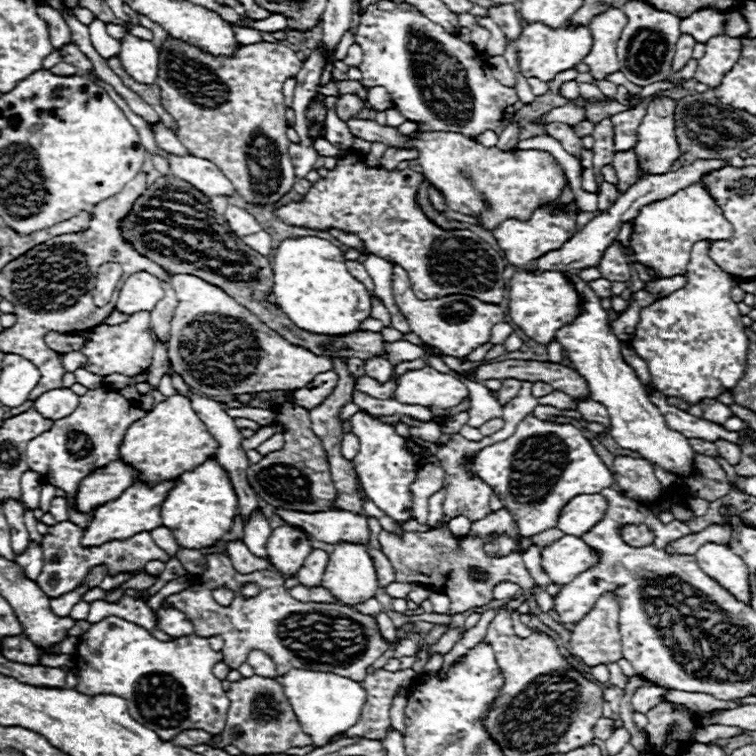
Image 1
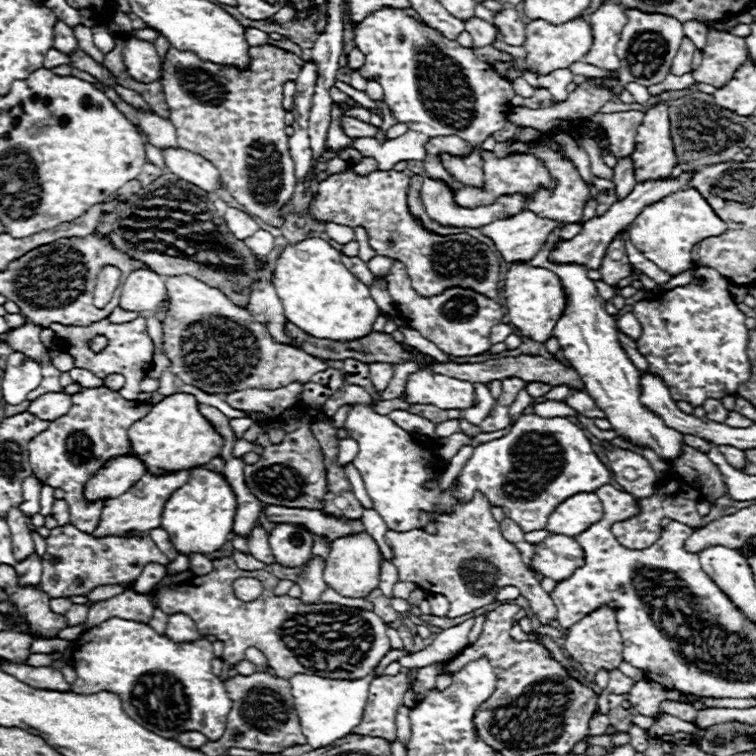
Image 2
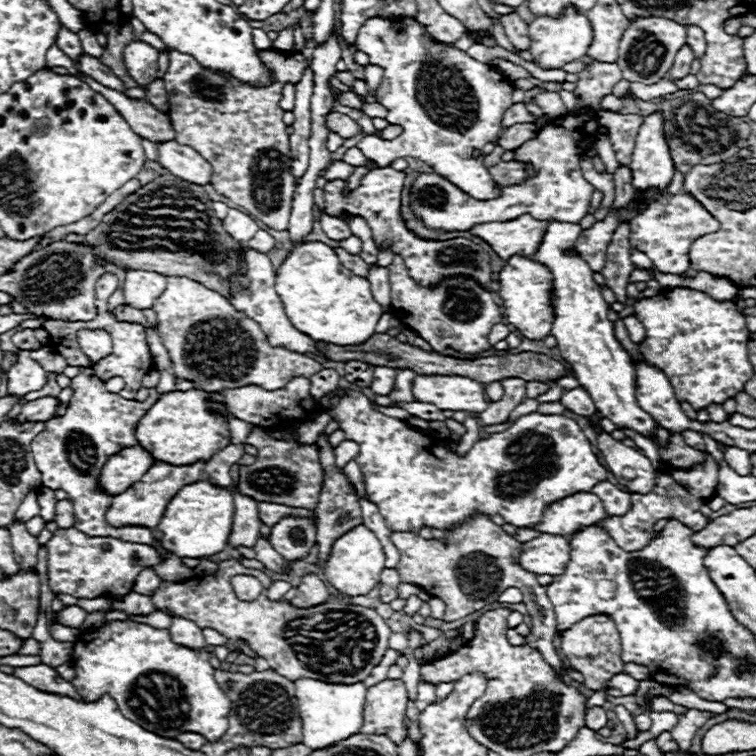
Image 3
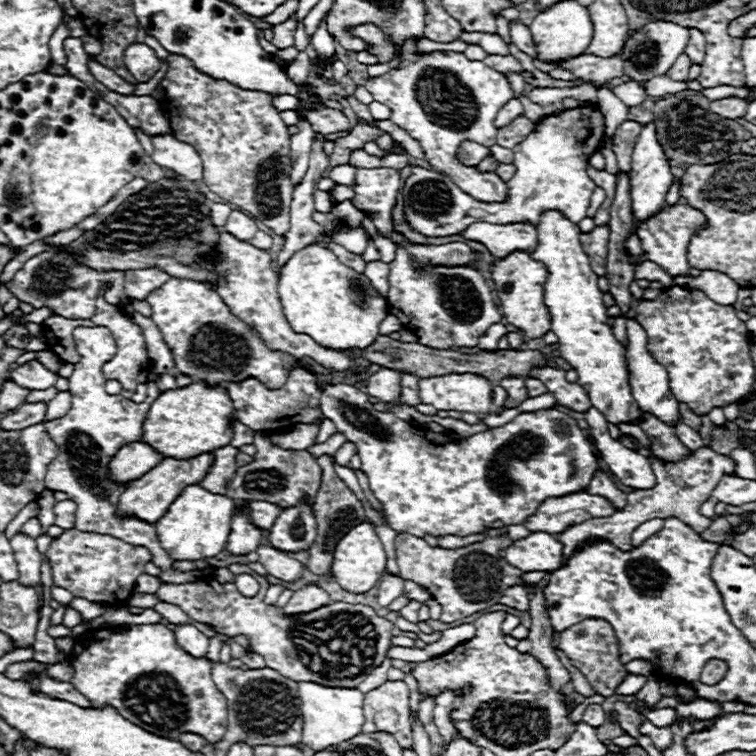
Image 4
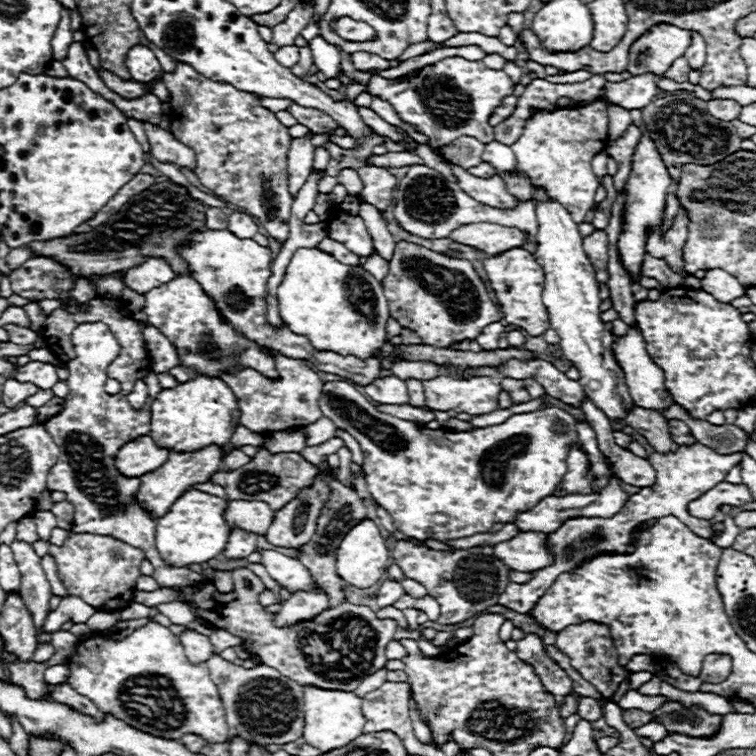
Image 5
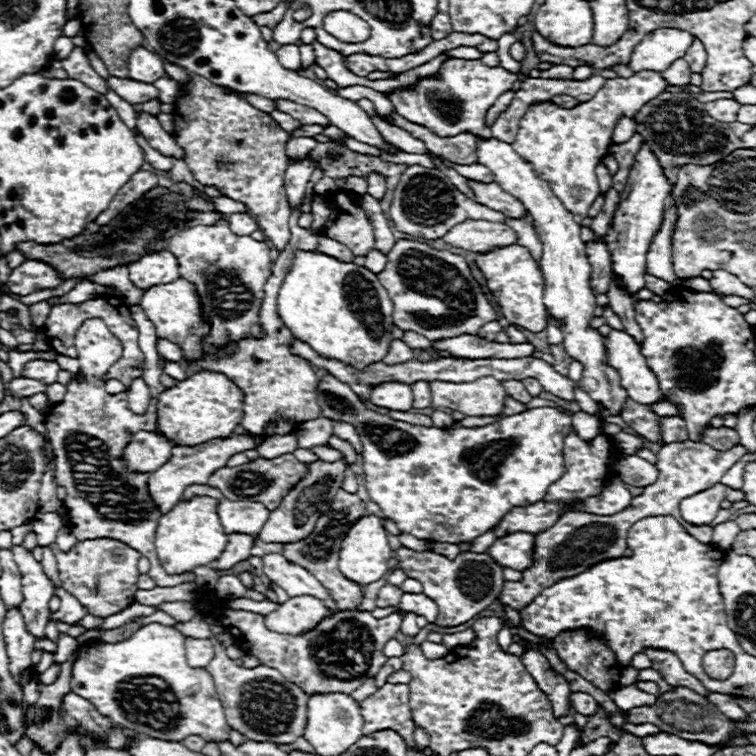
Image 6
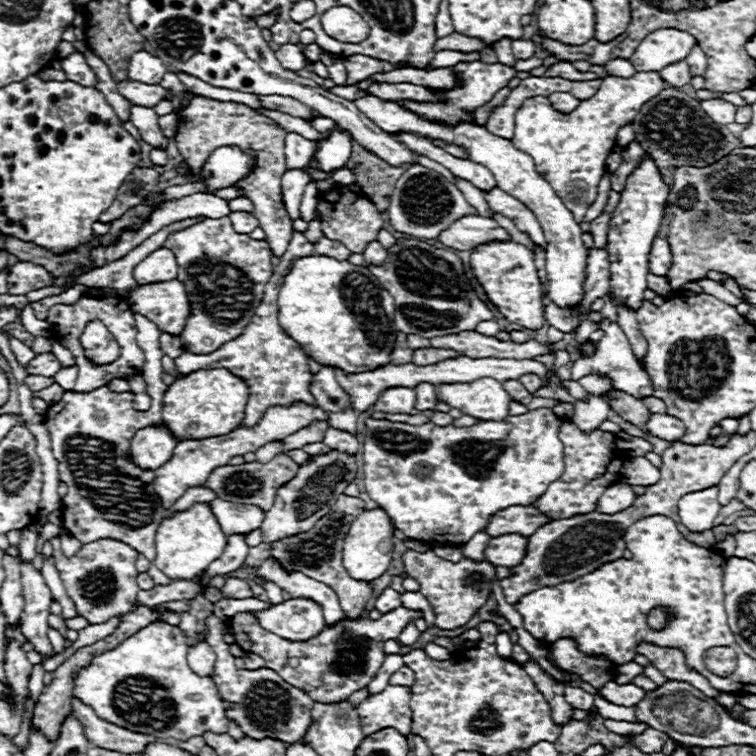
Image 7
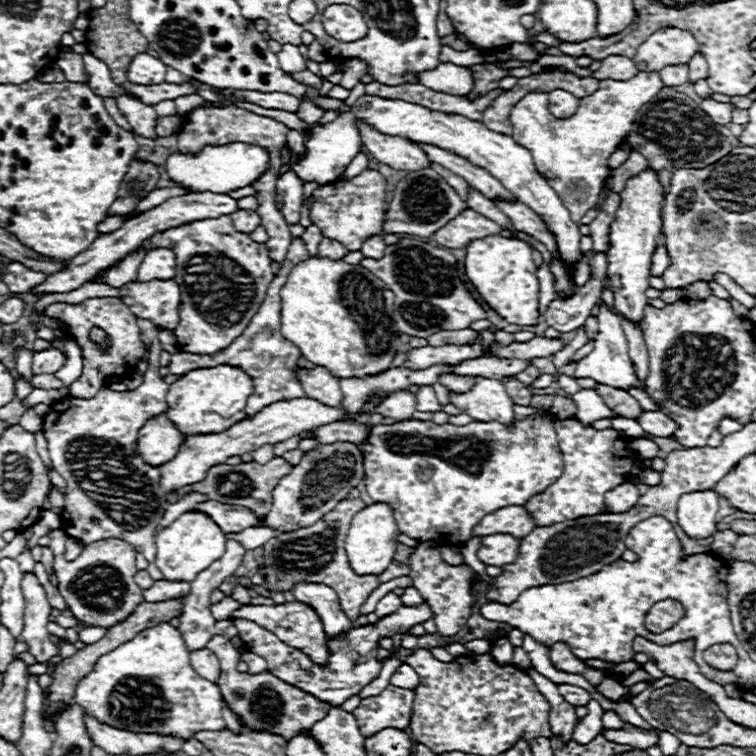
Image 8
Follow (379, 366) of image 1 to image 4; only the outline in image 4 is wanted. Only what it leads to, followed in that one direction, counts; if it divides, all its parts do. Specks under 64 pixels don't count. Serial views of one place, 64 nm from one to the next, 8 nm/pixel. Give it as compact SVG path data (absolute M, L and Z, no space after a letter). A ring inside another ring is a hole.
M380 368L366 382L366 394L378 398L380 402L398 402L400 394L400 372L390 368Z

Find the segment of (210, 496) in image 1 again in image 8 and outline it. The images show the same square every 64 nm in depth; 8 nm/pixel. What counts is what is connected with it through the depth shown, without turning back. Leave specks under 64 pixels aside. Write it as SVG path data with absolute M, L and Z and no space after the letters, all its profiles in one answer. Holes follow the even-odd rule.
M198 510L184 512L178 520L156 534L156 566L170 582L192 582L202 570L206 570L206 566L224 554L224 544L224 532L208 514Z

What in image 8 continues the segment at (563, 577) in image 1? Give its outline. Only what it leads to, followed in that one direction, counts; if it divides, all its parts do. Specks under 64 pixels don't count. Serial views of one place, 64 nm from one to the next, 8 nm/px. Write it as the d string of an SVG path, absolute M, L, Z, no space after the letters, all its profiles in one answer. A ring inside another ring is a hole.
M492 534L484 536L482 548L478 550L478 558L486 566L504 566L512 564L518 556L520 538L514 538L510 534Z

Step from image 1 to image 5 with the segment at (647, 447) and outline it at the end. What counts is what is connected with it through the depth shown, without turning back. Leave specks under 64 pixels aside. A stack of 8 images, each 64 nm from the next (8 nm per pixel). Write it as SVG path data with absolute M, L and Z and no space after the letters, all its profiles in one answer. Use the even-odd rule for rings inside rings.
M490 142L486 144L486 150L482 154L482 160L490 162L496 172L504 178L510 194L514 194L520 200L528 198L538 198L538 234L536 242L538 248L534 252L534 258L542 268L546 270L546 282L544 282L544 294L542 302L548 308L550 314L550 326L556 330L560 336L560 350L566 360L574 362L574 366L580 372L580 380L586 396L610 418L610 420L624 420L628 412L632 410L634 402L630 398L628 386L624 372L620 364L614 358L614 334L604 328L604 322L600 320L600 302L602 298L598 296L598 282L594 278L594 268L582 248L582 236L578 232L578 224L570 218L570 214L558 204L558 202L548 202L546 194L542 190L534 192L528 178L516 178L514 172L516 168L516 156L510 146L504 146L500 142Z

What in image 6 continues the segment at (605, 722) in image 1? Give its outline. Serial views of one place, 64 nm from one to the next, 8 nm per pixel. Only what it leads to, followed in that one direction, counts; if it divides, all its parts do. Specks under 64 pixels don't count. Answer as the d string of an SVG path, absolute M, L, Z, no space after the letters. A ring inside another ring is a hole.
M572 692L572 694L570 694L570 702L572 702L572 708L574 708L578 714L594 716L594 714L598 712L598 702L596 702L590 694Z

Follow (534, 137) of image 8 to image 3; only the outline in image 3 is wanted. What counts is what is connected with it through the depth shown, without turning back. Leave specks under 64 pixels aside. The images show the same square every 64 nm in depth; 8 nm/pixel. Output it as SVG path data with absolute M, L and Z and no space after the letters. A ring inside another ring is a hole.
M568 114L556 118L554 122L546 124L536 138L528 140L520 148L516 148L516 158L522 162L530 162L538 174L530 178L522 186L510 186L502 190L502 194L494 200L474 200L468 194L460 192L452 182L438 174L420 174L412 186L412 208L414 212L426 222L430 228L438 230L470 230L482 222L498 222L518 218L518 214L530 214L538 220L564 220L578 224L590 206L590 196L594 186L590 186L580 172L580 158L578 152L584 152L598 134L598 122L592 114Z

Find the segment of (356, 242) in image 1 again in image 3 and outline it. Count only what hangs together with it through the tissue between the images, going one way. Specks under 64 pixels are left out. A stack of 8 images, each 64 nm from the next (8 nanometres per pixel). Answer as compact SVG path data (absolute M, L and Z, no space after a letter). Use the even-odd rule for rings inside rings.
M322 214L320 222L322 222L322 230L324 230L326 236L332 238L332 240L338 240L338 242L340 242L340 240L352 236L350 226L348 226L346 222L342 222L340 218L332 218L332 216L328 216L328 214Z

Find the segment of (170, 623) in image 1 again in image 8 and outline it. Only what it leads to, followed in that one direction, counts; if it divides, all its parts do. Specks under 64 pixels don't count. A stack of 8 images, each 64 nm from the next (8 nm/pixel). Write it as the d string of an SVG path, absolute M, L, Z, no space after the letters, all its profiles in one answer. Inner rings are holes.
M208 648L190 652L190 664L194 666L194 670L196 670L198 674L202 674L202 678L210 678L212 682L218 680L220 664L218 664L218 658L216 658Z

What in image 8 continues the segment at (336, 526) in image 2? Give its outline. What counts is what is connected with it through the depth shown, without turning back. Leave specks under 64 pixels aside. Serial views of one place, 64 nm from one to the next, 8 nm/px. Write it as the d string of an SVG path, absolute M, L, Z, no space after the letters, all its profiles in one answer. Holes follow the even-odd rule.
M216 500L202 502L196 506L196 510L206 510L206 514L210 514L210 518L214 518L218 526L222 526L224 534L236 534L246 528L254 528L260 522L260 518L250 508L222 504Z

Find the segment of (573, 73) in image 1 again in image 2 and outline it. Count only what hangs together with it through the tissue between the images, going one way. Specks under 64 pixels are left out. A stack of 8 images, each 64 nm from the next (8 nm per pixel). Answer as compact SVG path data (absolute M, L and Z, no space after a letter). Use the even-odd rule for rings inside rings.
M562 68L562 70L554 70L552 74L548 76L538 76L538 82L550 90L550 94L556 98L556 100L566 100L568 98L568 92L566 92L566 84L572 82L572 72L568 68Z

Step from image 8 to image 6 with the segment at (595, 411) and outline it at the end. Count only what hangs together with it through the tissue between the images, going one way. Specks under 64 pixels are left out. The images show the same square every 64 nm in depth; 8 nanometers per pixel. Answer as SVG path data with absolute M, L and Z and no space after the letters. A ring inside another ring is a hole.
M578 412L572 416L574 420L574 430L578 432L578 436L582 440L588 440L592 442L598 434L600 434L600 428L598 428L598 420L594 420L594 416L586 414L586 412Z

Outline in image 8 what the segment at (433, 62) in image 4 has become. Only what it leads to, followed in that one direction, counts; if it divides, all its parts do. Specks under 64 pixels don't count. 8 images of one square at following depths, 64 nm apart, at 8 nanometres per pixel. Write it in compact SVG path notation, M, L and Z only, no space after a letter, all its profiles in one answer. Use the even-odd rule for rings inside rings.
M474 64L474 66L470 66L470 70L474 76L474 90L470 94L466 94L466 98L470 98L470 100L498 88L498 82L510 74L508 68L498 68L494 64ZM494 200L494 204L512 220L516 230L522 230L528 236L540 240L550 252L556 250L554 236L548 232L546 224L542 222L542 218L532 208L528 208L522 202L512 202L512 200L510 202L506 202L506 200Z

